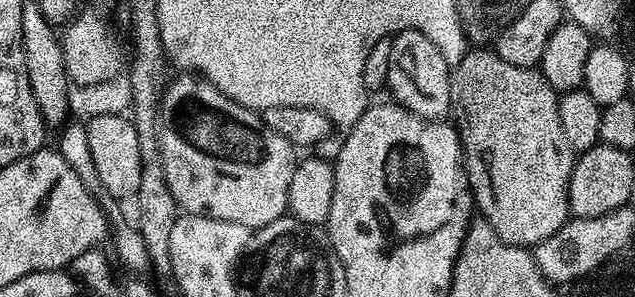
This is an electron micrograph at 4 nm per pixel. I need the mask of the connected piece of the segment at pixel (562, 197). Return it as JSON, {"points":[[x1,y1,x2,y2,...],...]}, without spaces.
{"points":[[475,47,463,56,459,65,454,66,451,74,451,108,454,124,459,130,459,142,463,145,463,160,467,162,467,178,471,184,471,195,478,212,479,209,483,212,480,213,482,220,488,221,493,231,497,231,499,238,510,245,534,247,540,245,545,239,549,239,553,231,557,231,569,220,567,207,569,179,577,156,569,147,569,142,565,140,565,131,561,131,559,97,555,88,544,79,538,68,513,67,513,63,505,63,505,59,498,57,490,48]]}

